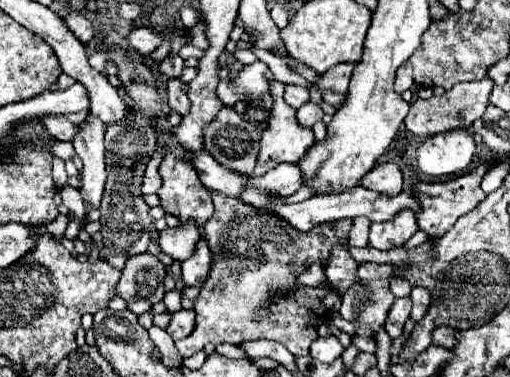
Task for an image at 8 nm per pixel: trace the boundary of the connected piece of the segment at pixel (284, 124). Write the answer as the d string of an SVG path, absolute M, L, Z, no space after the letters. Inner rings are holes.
M273 81L271 83L271 95L273 95L275 103L273 103L273 109L271 109L269 127L263 131L263 137L261 137L261 149L259 149L259 157L257 157L257 177L261 177L267 171L275 169L283 161L297 163L315 145L315 135L313 135L311 127L299 125L297 123L297 117L295 117L297 111L291 105L285 103L285 99L283 99L283 83Z

